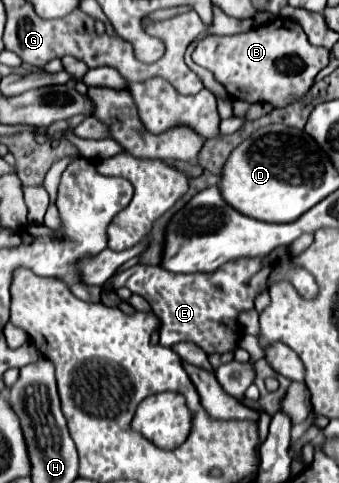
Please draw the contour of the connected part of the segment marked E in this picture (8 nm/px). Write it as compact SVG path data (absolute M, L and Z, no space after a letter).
M289 248L273 250L269 258L241 258L241 262L227 262L221 270L213 274L173 274L161 266L137 264L129 270L115 274L107 284L117 290L127 286L133 294L143 296L153 312L161 320L161 344L173 346L177 342L189 340L201 346L207 354L235 350L235 342L241 336L241 326L237 314L253 308L255 296L269 288L277 280L291 280L295 290L305 298L313 300L319 294L315 278L301 268L293 268Z

